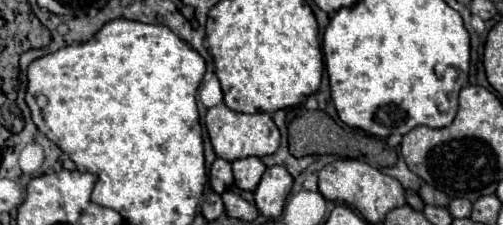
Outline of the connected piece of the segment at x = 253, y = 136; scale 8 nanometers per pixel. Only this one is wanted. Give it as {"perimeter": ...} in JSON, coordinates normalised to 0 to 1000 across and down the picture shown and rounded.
{"perimeter":[[[431,462],[423,480],[412,489],[408,516],[408,569],[416,587],[423,667],[435,702],[463,720],[475,702],[491,702],[491,693],[511,693],[523,702],[531,684],[543,684],[555,649],[555,578],[547,560],[547,542],[539,533],[535,507],[527,498],[511,498],[511,507],[475,507],[455,489],[447,462]]]}

